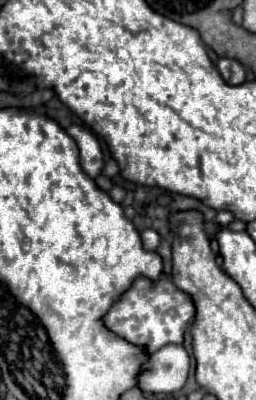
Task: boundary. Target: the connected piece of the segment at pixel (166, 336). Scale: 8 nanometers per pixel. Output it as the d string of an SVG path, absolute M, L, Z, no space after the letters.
M162 276L158 284L152 284L146 278L138 278L128 292L124 292L122 300L116 302L110 312L106 314L106 326L116 332L118 336L130 340L132 344L146 346L148 352L156 352L158 348L174 342L182 344L184 330L190 326L194 318L194 304L192 300L180 292L170 278Z

